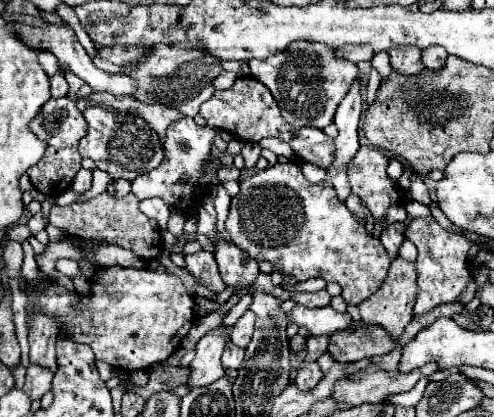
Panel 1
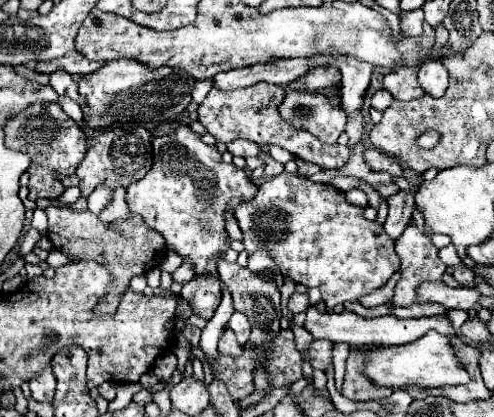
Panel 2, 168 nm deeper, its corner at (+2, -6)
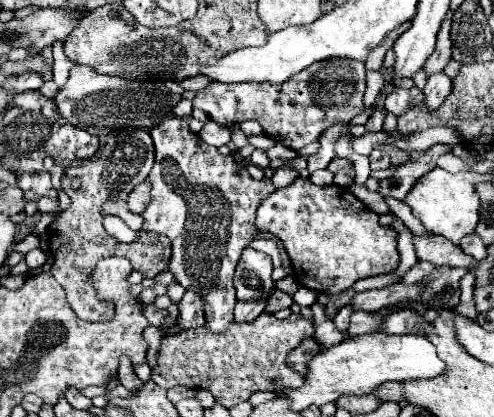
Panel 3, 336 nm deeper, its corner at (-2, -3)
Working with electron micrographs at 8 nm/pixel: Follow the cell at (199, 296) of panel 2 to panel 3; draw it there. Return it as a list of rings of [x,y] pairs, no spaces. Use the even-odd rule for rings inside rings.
[[[186,292],[178,302],[178,326],[182,328],[200,328],[206,326],[204,316],[204,298],[196,296],[196,292]]]

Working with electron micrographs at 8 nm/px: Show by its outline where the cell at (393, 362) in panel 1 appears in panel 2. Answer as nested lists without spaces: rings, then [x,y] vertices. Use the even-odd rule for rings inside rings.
[[[352,349],[346,361],[346,377],[344,377],[344,385],[340,393],[352,401],[372,401],[372,399],[390,397],[392,389],[372,387],[372,383],[368,383],[368,379],[360,375],[360,351]]]

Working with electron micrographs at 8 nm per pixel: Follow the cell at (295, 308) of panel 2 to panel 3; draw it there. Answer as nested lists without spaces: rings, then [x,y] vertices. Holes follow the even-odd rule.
[[[276,290],[270,298],[270,304],[268,304],[268,312],[278,312],[278,310],[284,310],[284,308],[290,308],[294,304],[294,296],[292,294],[286,294],[286,292],[280,292]]]

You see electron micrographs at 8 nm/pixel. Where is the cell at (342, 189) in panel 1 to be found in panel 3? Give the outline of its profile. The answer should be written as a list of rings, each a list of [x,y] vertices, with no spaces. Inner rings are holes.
[[[409,20],[398,28],[392,30],[382,41],[382,44],[370,52],[370,56],[368,56],[368,60],[366,60],[366,70],[368,70],[368,72],[370,72],[370,70],[380,70],[380,68],[382,68],[384,56],[387,50],[393,47],[393,44],[397,38],[406,30],[408,30],[411,24],[412,20]]]

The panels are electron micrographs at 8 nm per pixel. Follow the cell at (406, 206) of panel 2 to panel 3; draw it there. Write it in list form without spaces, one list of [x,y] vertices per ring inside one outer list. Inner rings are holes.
[[[436,144],[432,146],[426,156],[422,156],[420,160],[408,160],[406,164],[396,168],[396,174],[392,178],[380,180],[382,190],[386,190],[386,196],[392,196],[396,200],[404,200],[406,194],[412,190],[412,186],[418,182],[418,178],[422,178],[424,174],[428,174],[430,170],[436,168],[436,160],[446,154],[450,148],[444,144]]]

